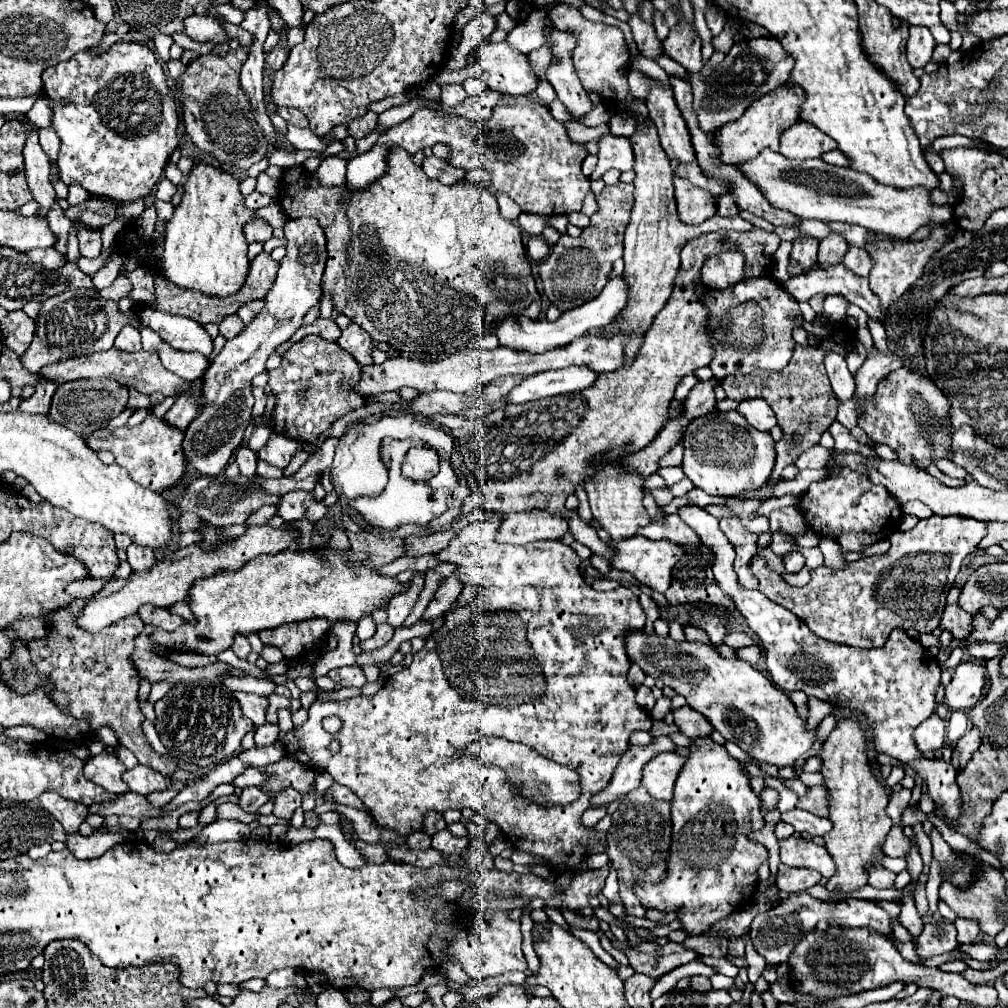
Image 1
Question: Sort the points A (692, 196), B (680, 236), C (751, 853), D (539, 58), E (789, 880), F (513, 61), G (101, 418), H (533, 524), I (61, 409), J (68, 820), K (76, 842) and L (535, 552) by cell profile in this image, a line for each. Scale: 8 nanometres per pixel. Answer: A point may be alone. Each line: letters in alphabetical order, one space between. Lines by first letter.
A
B
C
D
E
F
G I
H
J
K
L

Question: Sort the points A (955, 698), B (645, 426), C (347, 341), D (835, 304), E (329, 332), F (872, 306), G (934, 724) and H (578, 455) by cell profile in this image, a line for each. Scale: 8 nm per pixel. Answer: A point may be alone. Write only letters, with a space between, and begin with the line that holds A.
A
B H
C
D
E
F
G

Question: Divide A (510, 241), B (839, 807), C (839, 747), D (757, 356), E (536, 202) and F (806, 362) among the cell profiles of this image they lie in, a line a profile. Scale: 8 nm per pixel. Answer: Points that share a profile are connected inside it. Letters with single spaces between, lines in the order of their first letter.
A
B C
D
E
F

